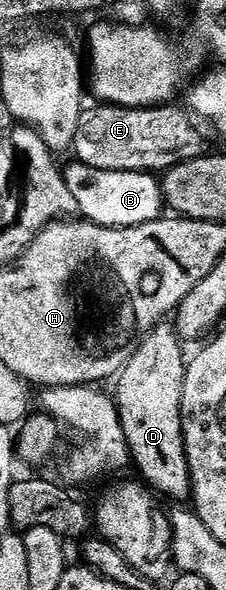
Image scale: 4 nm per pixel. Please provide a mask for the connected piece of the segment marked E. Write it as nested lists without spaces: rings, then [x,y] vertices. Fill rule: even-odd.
[[[177,104],[96,105],[90,110],[89,107],[82,109],[72,149],[76,161],[90,165],[91,168],[111,169],[115,172],[164,172],[178,162],[190,162],[206,153],[205,142],[200,132],[193,127],[194,119],[190,111],[185,108],[180,110]]]

